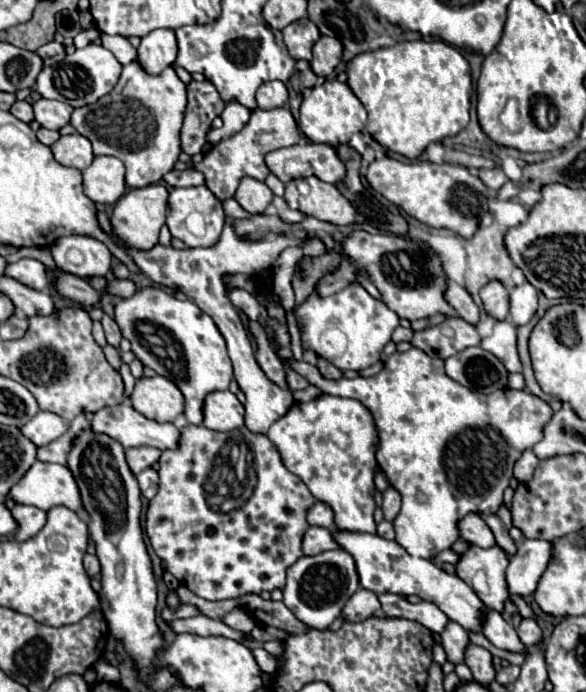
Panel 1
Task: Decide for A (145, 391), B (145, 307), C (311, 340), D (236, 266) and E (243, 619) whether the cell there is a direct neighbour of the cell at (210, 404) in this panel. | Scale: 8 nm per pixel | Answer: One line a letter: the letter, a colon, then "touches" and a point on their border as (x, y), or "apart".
A: apart
B: touches (205, 398)
C: apart
D: touches (243, 415)
E: apart

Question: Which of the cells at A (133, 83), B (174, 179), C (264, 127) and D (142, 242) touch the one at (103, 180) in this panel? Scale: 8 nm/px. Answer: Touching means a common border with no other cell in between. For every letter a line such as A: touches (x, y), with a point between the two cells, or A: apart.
A: touches (123, 165)
B: apart
C: apart
D: touches (120, 199)

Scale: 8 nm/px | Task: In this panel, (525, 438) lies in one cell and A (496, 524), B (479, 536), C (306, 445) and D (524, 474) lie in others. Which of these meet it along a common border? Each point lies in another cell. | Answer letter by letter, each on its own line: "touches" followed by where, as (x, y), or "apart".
A: touches (494, 511)
B: touches (461, 518)
C: touches (370, 416)
D: touches (518, 458)

